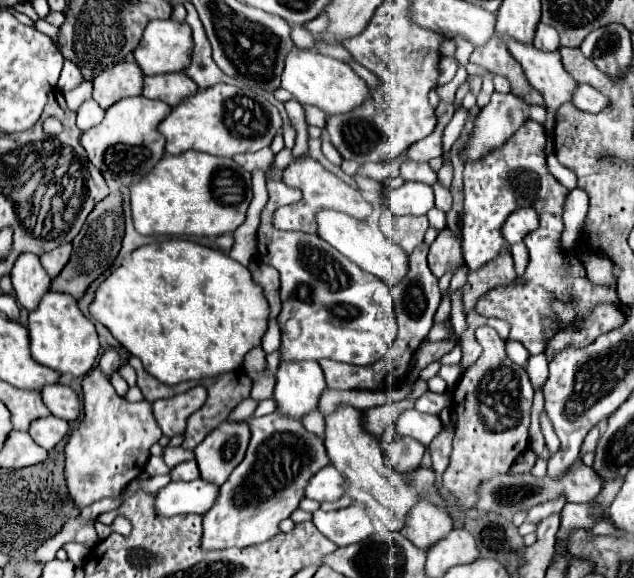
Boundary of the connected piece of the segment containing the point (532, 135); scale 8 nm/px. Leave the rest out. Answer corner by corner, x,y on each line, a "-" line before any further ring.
530,120
502,148
494,150
492,154
488,154
478,164
466,164
466,168
464,168
464,196
466,196
466,200
464,200
464,216
462,216
462,238
464,238
462,254
464,254
464,262
470,270
482,268
488,260
496,258
502,248
510,248
510,244
502,238
500,228
512,212
516,212
518,208
534,208
536,214
538,214
538,220
540,220
538,228
524,236
524,244
530,250
530,264
526,268
526,274
522,276
524,284
510,286
510,288
504,288
504,290
486,292
476,304
478,314
482,314
486,318
506,320
512,326
508,340
524,344
524,348
530,354
542,354
544,352
544,342
542,342
544,334
542,334
542,324
540,324
542,314
552,314
552,316
558,318
558,324
568,324
574,318
582,318
592,306
596,306
600,302
618,306
618,298
612,290
602,288
602,286
594,286
586,276
584,278
568,278
566,276
568,262
560,252
560,232
562,232
562,204
564,204
568,190
548,172
544,148
546,148
544,126

